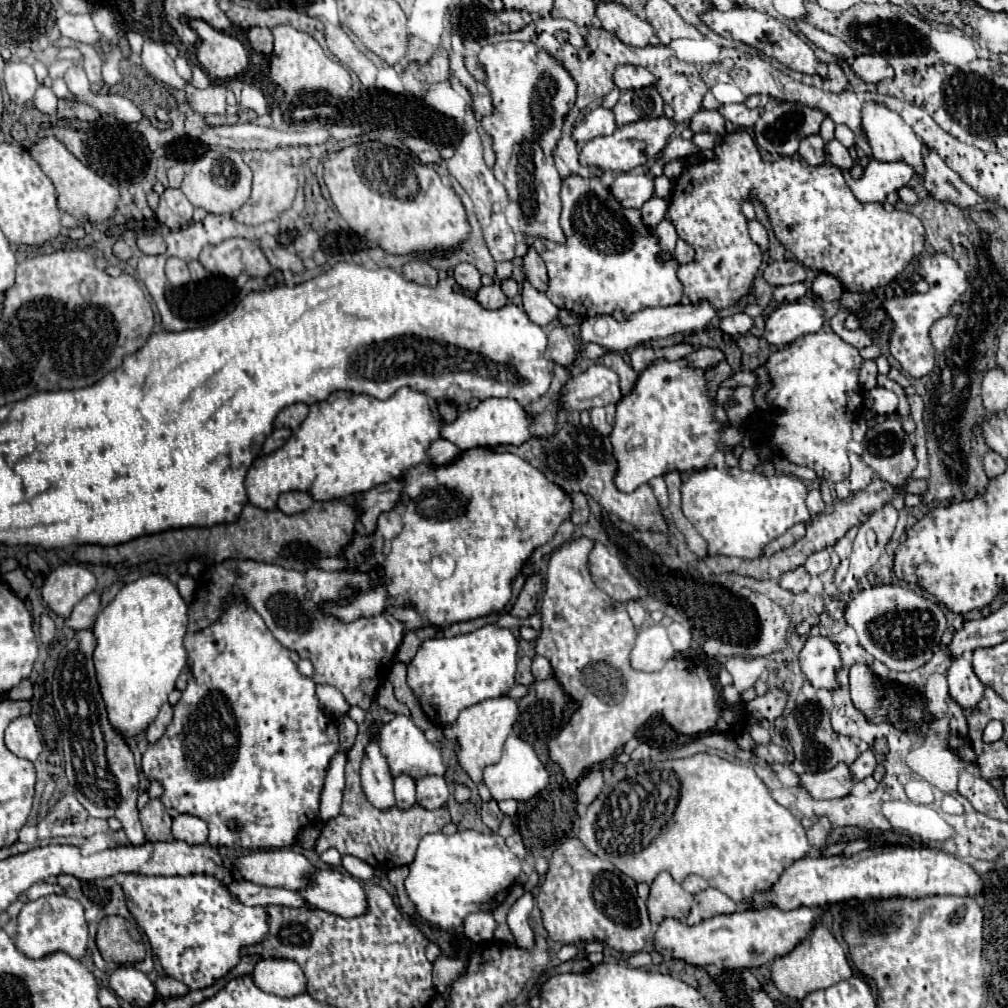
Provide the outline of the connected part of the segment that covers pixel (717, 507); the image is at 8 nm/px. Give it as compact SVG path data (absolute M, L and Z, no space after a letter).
M740 467L694 471L680 487L682 513L706 539L710 555L734 555L754 559L762 555L762 547L786 533L796 523L806 523L810 509L806 505L808 489L802 479L788 473L764 475L758 471L742 471Z

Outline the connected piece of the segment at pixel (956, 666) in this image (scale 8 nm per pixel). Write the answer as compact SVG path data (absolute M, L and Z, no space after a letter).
M954 657L948 667L948 685L950 697L960 707L976 707L984 695L984 685L976 677L972 663L964 657Z

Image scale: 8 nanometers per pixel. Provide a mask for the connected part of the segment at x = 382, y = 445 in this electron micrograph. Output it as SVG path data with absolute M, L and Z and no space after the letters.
M410 387L398 389L390 399L384 401L352 391L334 391L328 395L328 399L310 405L308 417L278 451L260 455L252 463L246 475L248 499L254 507L274 509L278 495L286 491L304 491L314 501L350 499L358 493L366 493L376 485L404 477L404 473L416 465L430 465L432 461L428 457L428 449L434 441L442 439L444 425L446 423L438 413L436 401Z

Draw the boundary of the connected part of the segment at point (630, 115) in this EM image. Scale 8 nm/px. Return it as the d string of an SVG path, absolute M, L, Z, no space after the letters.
M642 87L642 89L628 89L622 93L620 101L614 105L614 115L618 125L626 125L638 119L654 119L664 115L662 111L662 97L658 95L656 87Z

